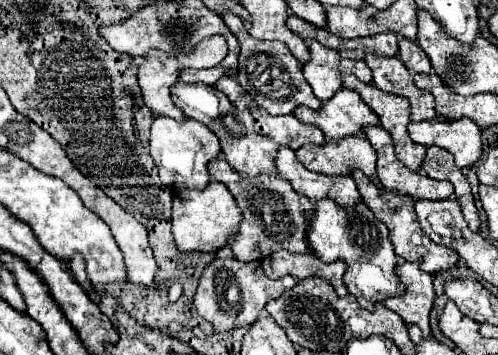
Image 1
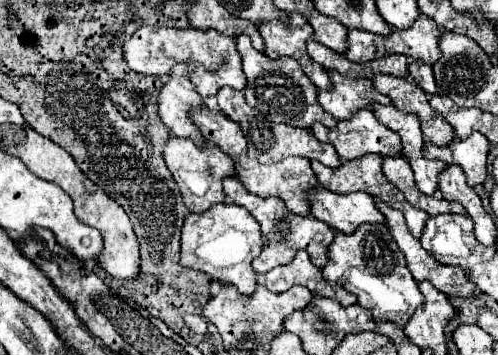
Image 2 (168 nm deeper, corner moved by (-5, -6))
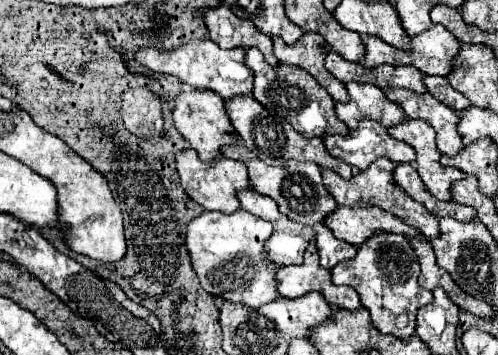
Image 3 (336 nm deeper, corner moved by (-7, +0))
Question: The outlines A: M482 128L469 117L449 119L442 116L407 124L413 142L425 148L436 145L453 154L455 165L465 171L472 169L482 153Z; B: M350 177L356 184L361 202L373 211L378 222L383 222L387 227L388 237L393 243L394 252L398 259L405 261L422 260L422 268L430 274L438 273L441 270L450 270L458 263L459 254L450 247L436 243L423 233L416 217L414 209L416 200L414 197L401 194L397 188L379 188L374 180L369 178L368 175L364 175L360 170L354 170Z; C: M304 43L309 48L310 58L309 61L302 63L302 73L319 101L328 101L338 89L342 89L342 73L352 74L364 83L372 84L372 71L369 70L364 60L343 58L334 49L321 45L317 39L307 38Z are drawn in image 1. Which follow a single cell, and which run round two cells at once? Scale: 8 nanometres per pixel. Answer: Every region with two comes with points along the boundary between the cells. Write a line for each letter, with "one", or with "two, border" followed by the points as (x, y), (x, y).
A: one
B: one
C: one

